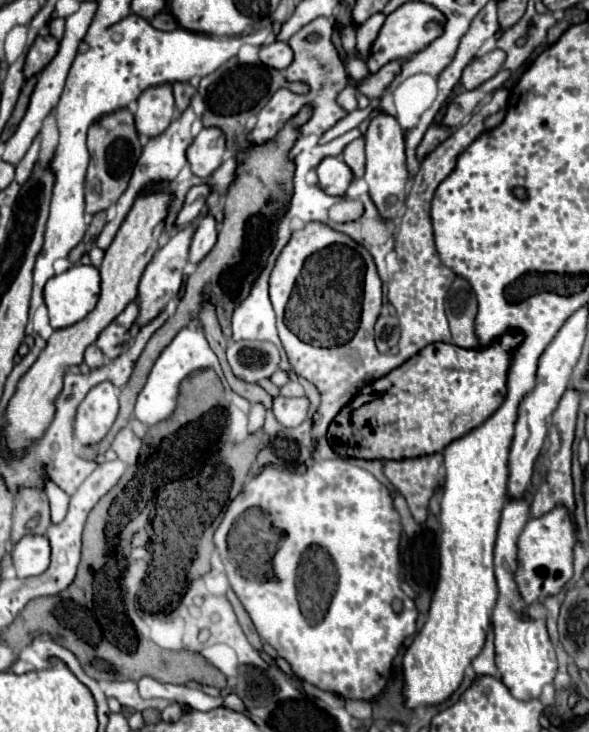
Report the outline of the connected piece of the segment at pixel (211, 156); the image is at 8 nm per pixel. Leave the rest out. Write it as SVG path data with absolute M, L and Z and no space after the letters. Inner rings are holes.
M202 128L194 142L186 150L186 158L194 176L208 178L220 164L224 154L224 134L220 128Z

